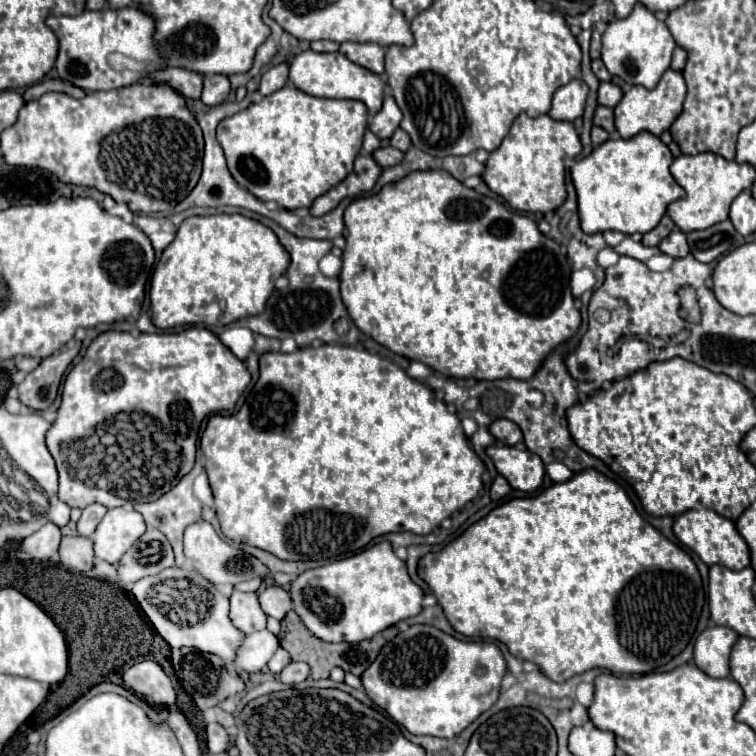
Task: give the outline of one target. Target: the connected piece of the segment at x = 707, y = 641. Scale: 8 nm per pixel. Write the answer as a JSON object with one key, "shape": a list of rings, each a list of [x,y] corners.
{"shape":[[[707,626],[701,636],[697,636],[693,650],[693,660],[697,668],[711,678],[727,678],[729,654],[737,638],[737,632],[727,626]]]}

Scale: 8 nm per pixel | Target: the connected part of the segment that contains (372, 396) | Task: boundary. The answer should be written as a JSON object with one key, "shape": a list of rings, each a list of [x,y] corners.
{"shape":[[[321,344],[317,348],[307,346],[291,354],[267,352],[259,358],[261,378],[255,384],[253,396],[235,414],[215,414],[209,418],[207,428],[201,436],[201,450],[205,454],[205,470],[215,496],[215,512],[221,530],[227,538],[235,542],[245,542],[275,554],[281,560],[331,560],[341,556],[351,556],[363,550],[373,538],[389,532],[413,532],[429,534],[441,520],[449,518],[455,510],[463,508],[481,490],[481,474],[485,470],[483,460],[473,452],[469,438],[461,428],[457,414],[451,414],[443,400],[437,400],[433,390],[423,382],[409,378],[399,366],[383,360],[379,354],[372,353],[362,345],[337,346]]]}

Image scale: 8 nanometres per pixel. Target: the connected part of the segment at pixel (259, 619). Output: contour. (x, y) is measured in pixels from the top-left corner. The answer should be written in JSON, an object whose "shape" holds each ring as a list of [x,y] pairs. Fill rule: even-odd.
{"shape":[[[235,590],[231,594],[229,602],[231,602],[229,618],[233,620],[233,626],[237,630],[249,634],[249,632],[265,628],[267,614],[261,610],[255,592],[239,592],[239,590]]]}

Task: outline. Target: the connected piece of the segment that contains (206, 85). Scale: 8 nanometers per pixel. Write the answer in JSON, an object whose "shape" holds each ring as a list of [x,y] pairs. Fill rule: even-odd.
{"shape":[[[223,74],[217,76],[205,76],[203,80],[203,92],[201,92],[201,102],[205,106],[217,106],[227,100],[229,96],[229,80]]]}

